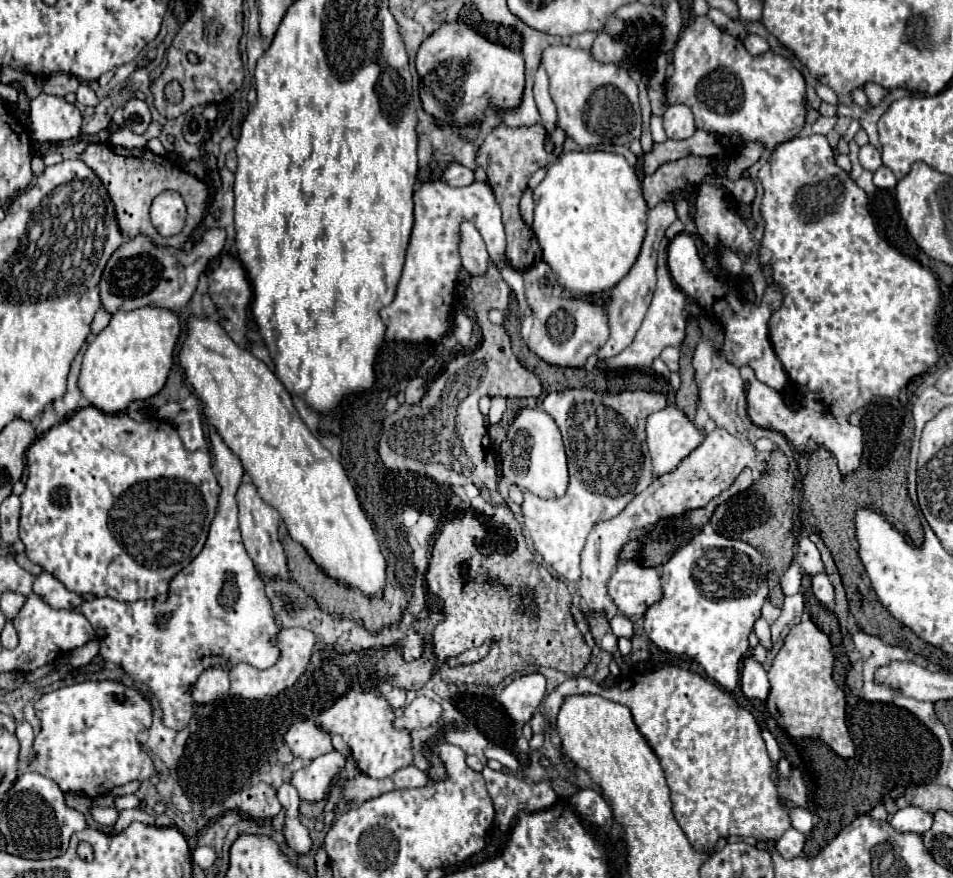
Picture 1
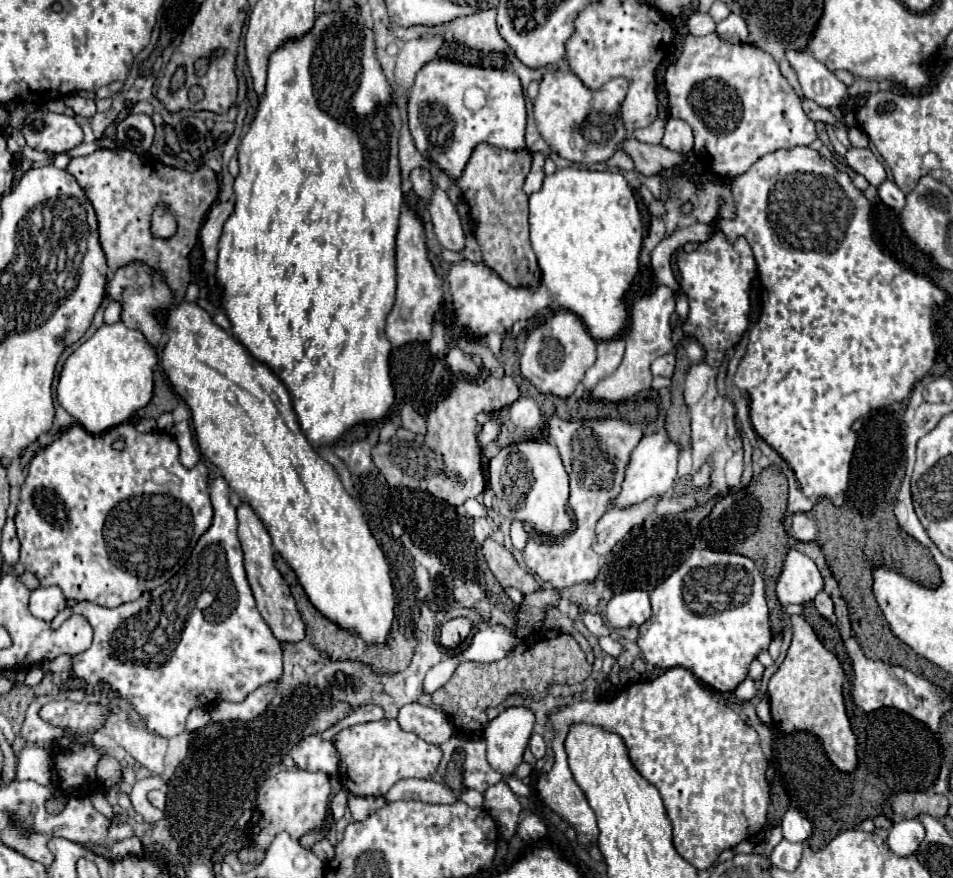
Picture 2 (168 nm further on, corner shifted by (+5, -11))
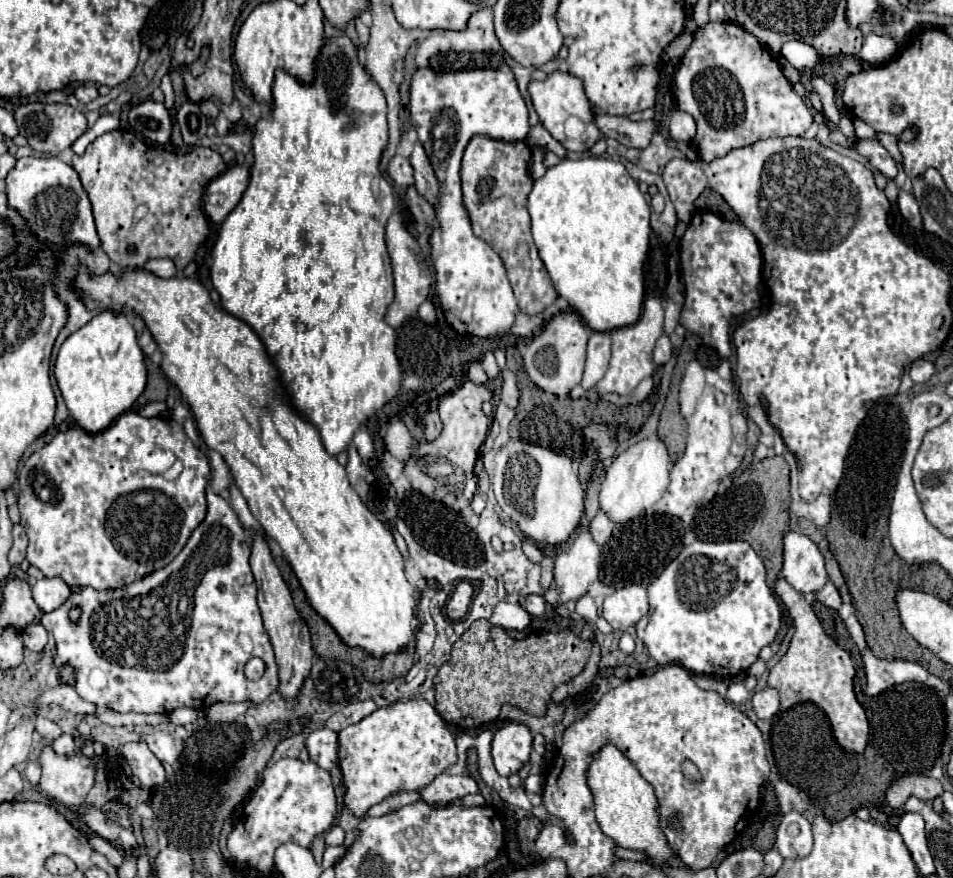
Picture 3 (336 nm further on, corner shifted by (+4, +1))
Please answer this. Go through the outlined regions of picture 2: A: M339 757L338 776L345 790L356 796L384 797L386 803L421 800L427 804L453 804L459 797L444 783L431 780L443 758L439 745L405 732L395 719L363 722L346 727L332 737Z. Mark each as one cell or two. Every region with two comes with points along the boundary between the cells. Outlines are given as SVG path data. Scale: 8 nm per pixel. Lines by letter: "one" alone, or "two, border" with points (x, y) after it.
A: two, border (430, 779), (415, 777), (399, 779), (384, 796)

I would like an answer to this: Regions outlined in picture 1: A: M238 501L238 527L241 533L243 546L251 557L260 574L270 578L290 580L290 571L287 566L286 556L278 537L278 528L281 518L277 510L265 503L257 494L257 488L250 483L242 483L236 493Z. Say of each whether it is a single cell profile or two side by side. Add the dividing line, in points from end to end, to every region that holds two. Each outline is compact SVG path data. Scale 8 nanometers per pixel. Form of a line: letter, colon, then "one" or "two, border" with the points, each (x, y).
A: one

